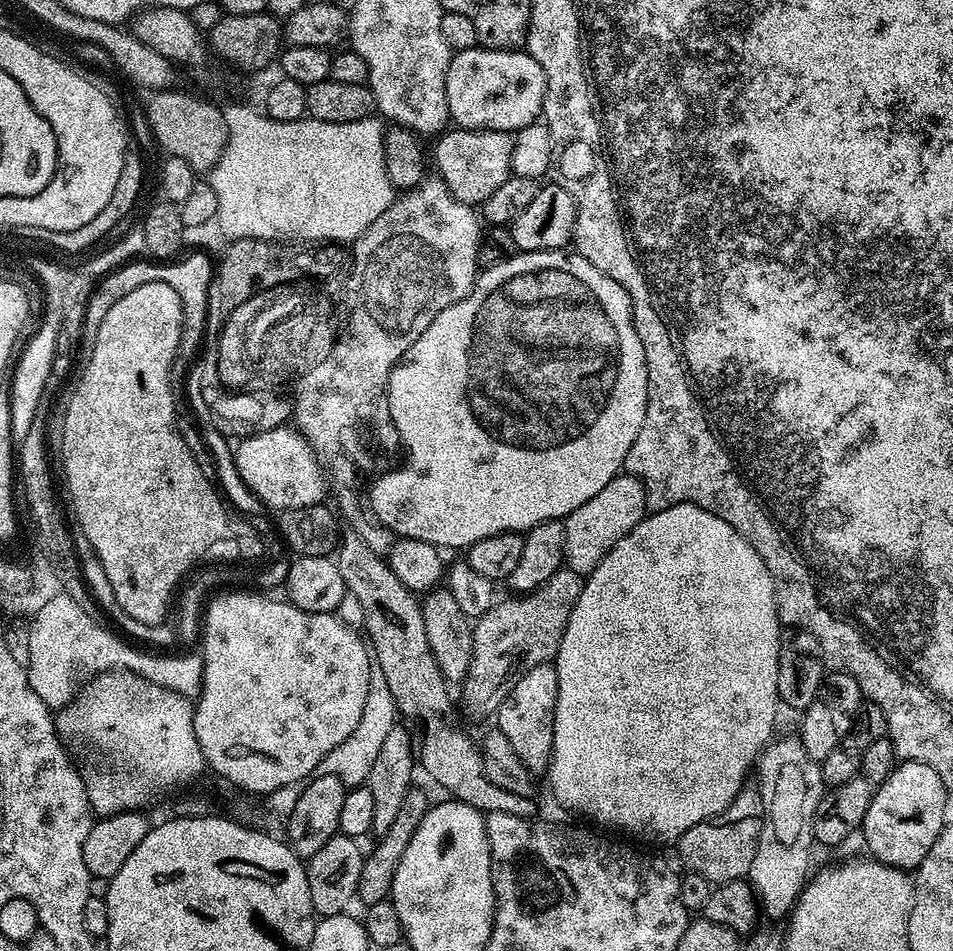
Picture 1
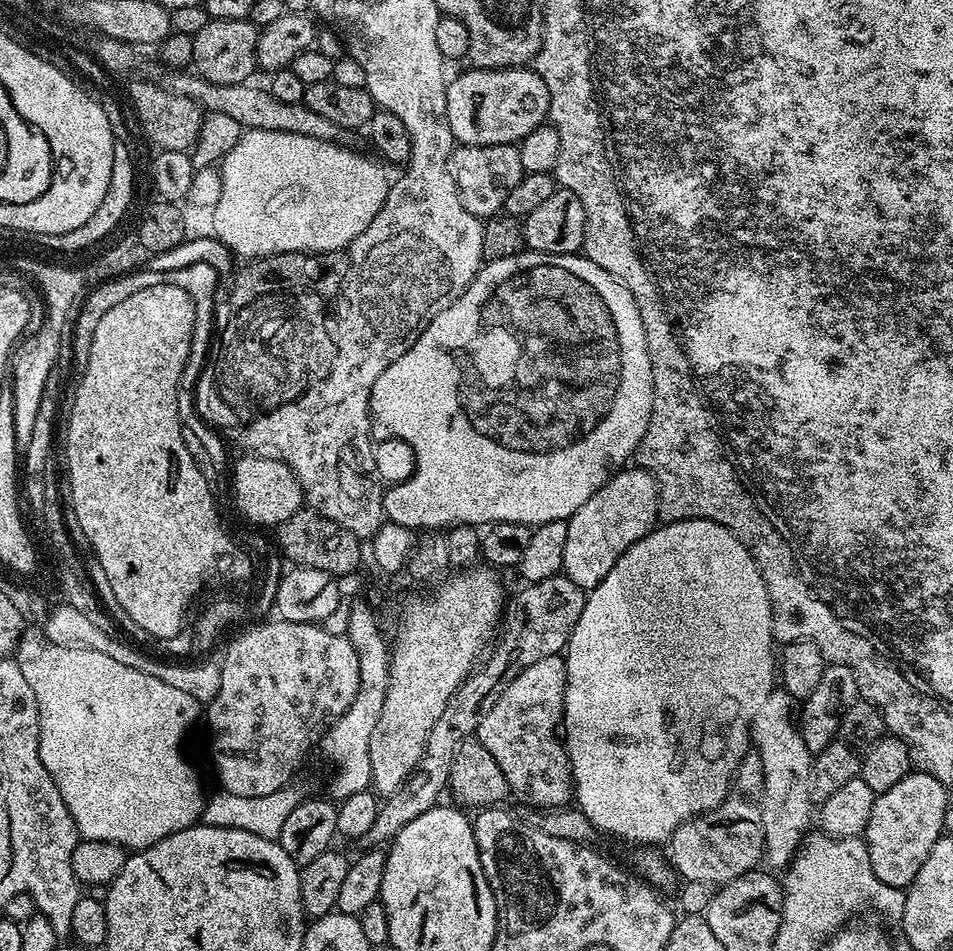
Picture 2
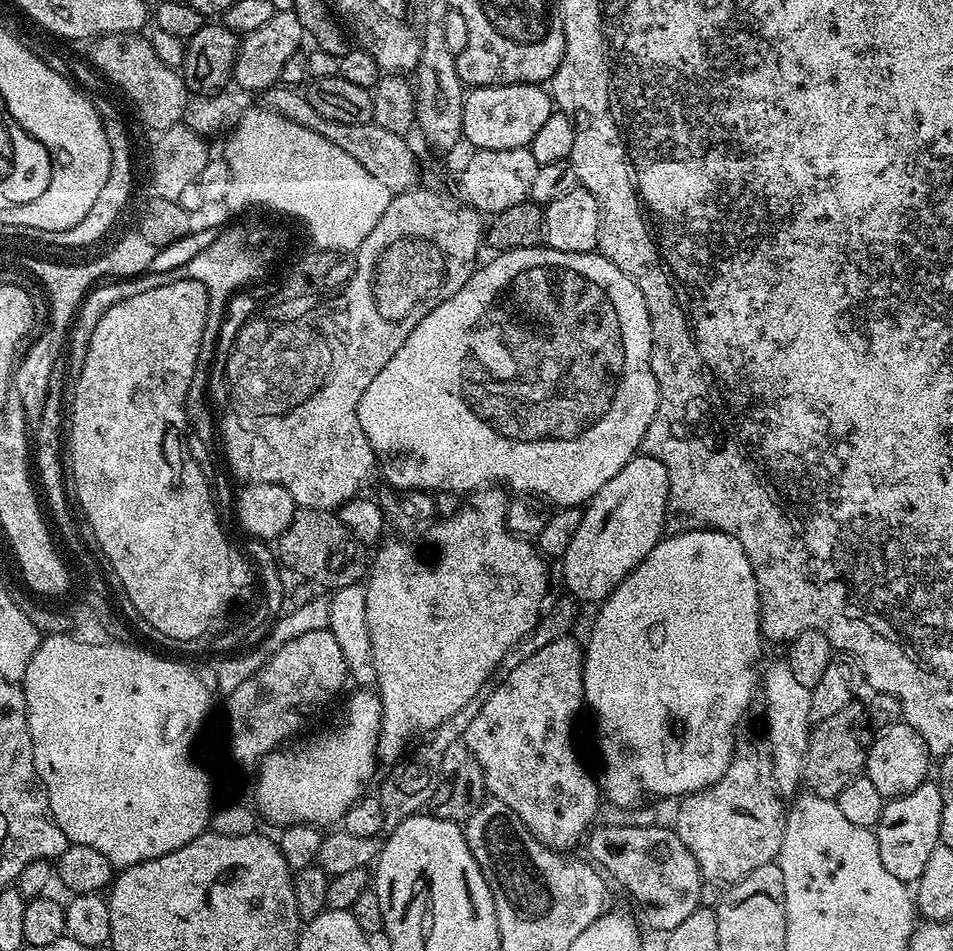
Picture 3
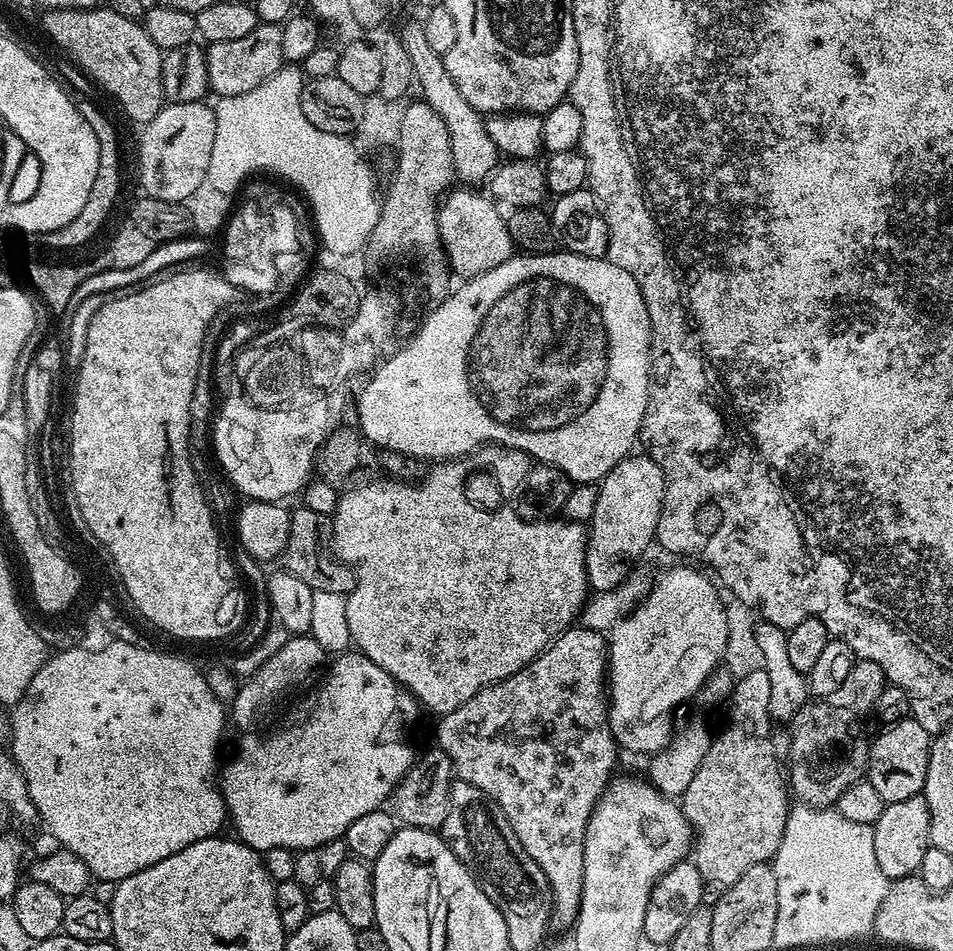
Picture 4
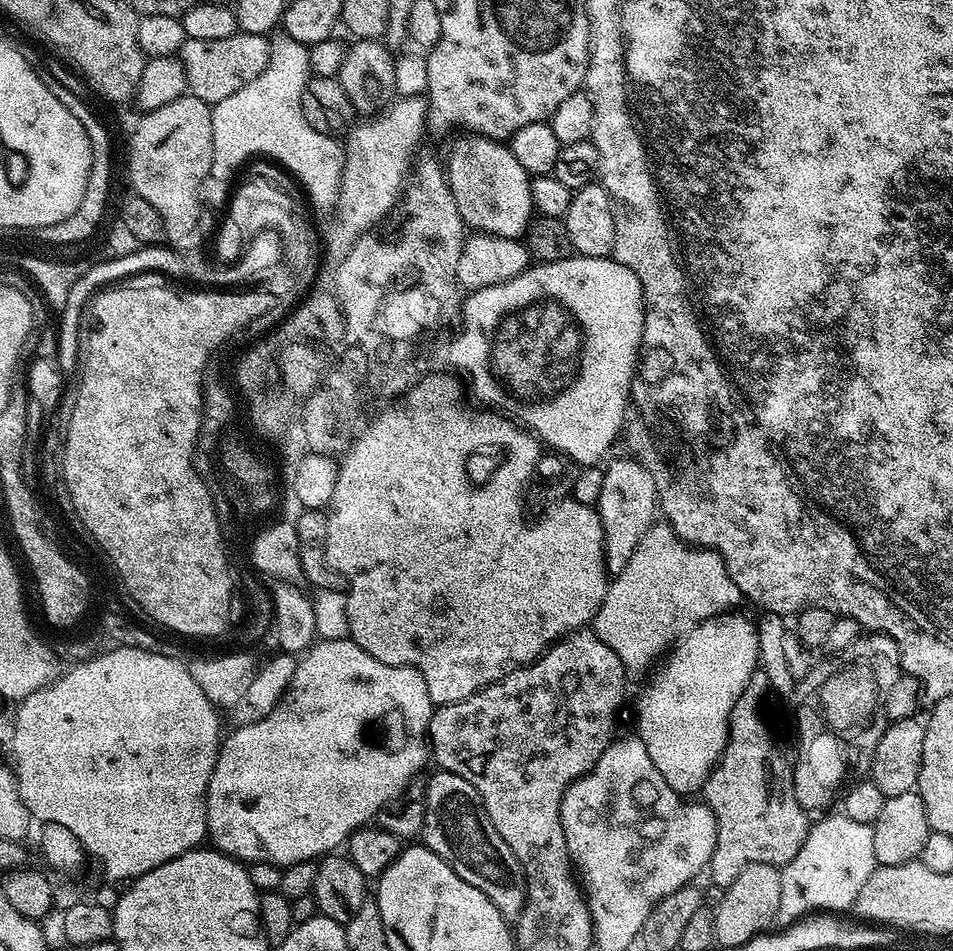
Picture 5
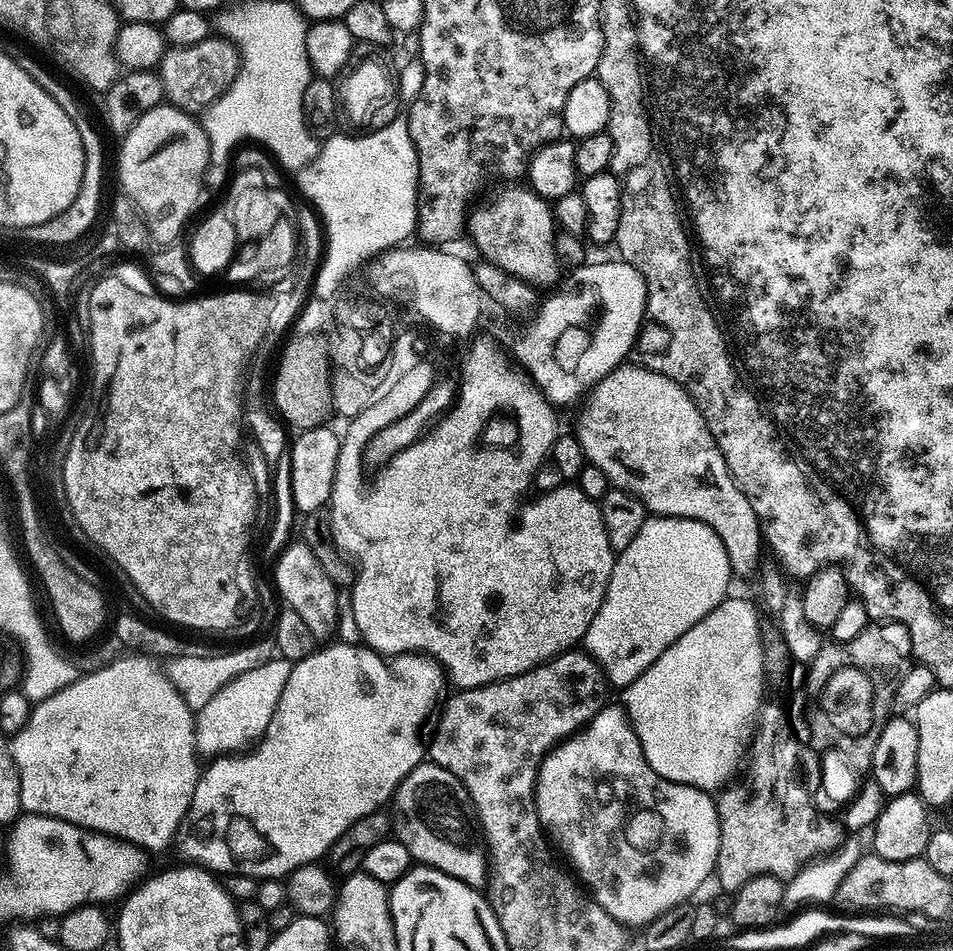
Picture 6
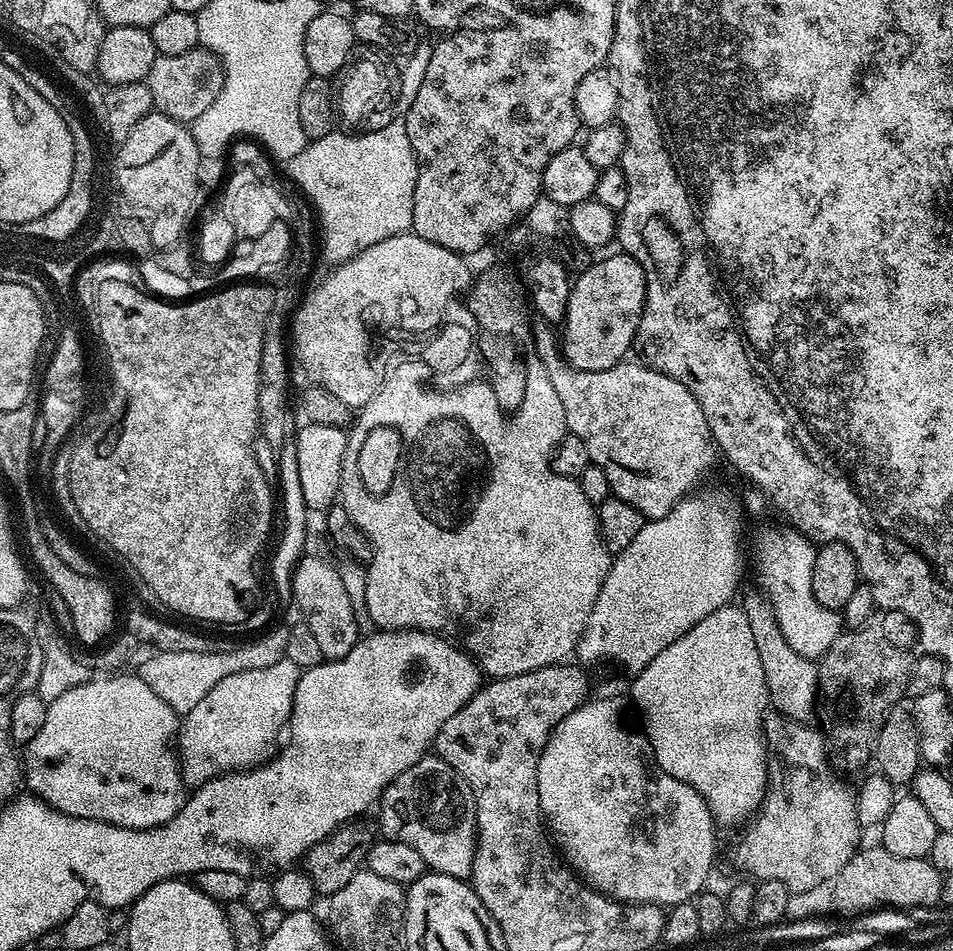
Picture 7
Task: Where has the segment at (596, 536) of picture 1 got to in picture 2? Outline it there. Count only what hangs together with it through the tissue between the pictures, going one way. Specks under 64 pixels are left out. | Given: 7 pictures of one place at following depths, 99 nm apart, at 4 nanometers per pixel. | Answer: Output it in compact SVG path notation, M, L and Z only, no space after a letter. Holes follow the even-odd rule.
M628 466L609 476L608 481L597 492L590 494L590 498L586 498L586 502L582 502L576 513L567 519L563 575L585 590L598 586L598 582L602 582L602 578L610 574L614 562L618 562L618 558L622 558L622 554L626 554L626 550L630 550L634 542L638 542L646 533L657 527L659 510L660 499L656 479L645 468Z

